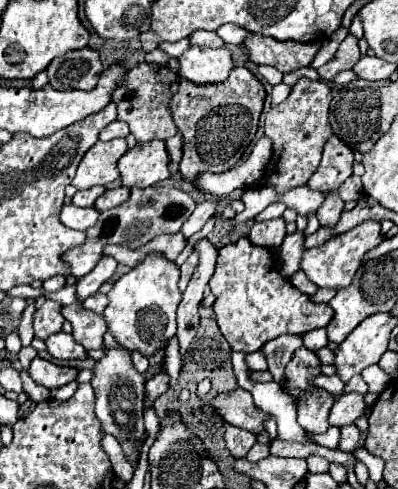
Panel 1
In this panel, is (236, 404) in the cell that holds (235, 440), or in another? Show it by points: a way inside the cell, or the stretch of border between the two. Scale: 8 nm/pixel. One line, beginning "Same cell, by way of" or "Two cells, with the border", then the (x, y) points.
Two cells, with the border (223, 422), (232, 424), (232, 426), (235, 426), (236, 428), (241, 428), (242, 430), (257, 435)

